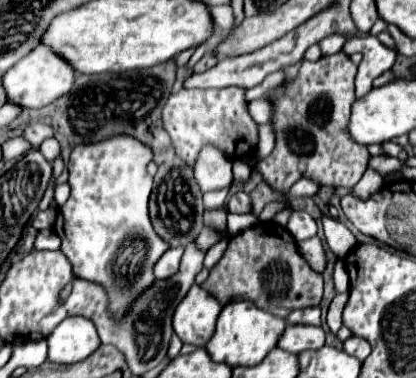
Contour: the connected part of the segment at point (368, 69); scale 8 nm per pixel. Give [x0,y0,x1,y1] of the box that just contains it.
[344,35,396,98]

